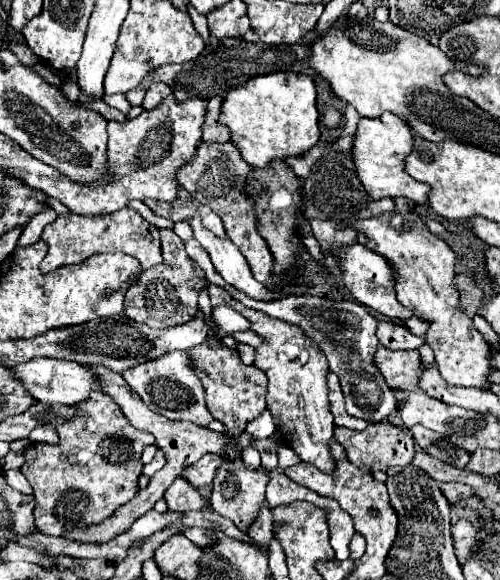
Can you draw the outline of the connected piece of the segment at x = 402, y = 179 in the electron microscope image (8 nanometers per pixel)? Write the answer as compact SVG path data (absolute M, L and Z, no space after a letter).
M384 112L384 116L378 118L360 118L356 134L354 134L354 146L352 146L352 160L356 164L356 174L364 186L364 190L374 198L380 200L384 196L396 198L404 196L416 204L424 204L428 198L428 184L412 180L404 172L404 158L412 150L414 136L404 120L398 116Z

